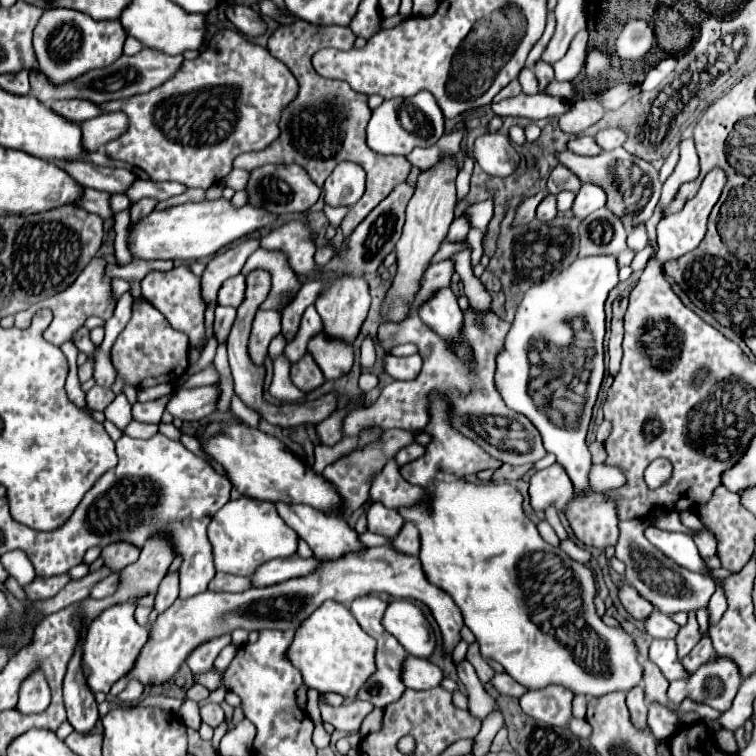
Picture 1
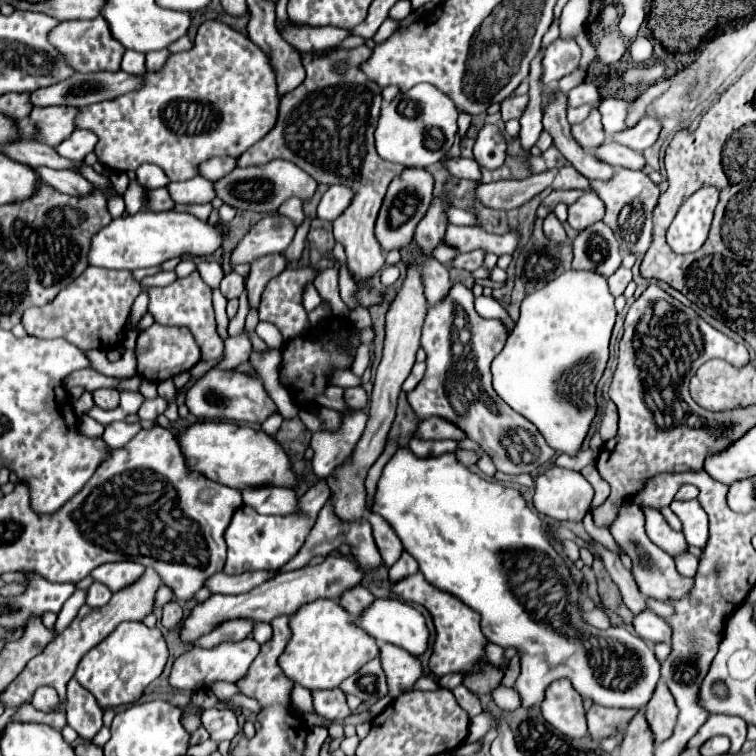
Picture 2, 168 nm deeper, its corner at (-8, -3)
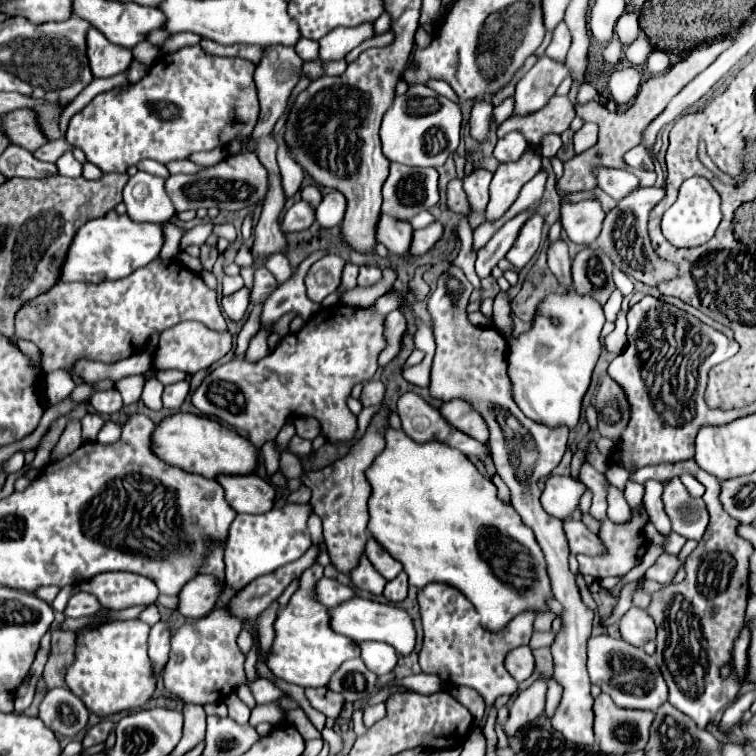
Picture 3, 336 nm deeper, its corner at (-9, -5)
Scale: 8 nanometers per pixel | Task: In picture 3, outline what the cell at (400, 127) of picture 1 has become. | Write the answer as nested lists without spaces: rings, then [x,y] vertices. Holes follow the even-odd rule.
[[[409,86],[403,96],[395,96],[391,108],[383,116],[381,144],[383,154],[391,162],[407,166],[433,166],[439,168],[457,150],[461,132],[461,110],[445,96],[437,96],[429,86]]]

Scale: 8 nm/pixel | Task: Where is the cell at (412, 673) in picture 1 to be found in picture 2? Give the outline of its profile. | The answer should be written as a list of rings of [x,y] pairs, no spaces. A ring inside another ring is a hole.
[[[380,644],[380,662],[388,678],[390,698],[398,698],[402,692],[412,690],[414,682],[422,676],[422,666],[416,656],[408,654],[404,648],[392,644]]]

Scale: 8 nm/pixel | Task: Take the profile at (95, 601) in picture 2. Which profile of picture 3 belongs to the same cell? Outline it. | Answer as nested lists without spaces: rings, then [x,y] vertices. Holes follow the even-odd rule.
[[[77,592],[71,596],[67,608],[65,608],[65,616],[67,618],[83,618],[83,616],[93,616],[101,610],[101,604],[97,602],[97,598],[89,592]]]

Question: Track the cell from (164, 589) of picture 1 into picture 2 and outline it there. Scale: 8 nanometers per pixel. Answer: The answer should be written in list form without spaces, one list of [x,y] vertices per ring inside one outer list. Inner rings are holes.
[[[178,602],[164,604],[164,610],[162,610],[162,626],[168,628],[168,630],[170,628],[176,628],[180,624],[180,620],[182,620],[182,614],[184,614],[184,610],[182,610],[182,606]]]

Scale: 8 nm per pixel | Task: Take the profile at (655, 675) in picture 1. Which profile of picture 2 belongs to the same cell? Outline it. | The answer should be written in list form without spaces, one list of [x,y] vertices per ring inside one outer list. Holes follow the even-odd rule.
[[[660,682],[652,700],[646,706],[646,720],[654,734],[656,744],[664,742],[672,736],[674,726],[676,726],[676,714],[678,714],[676,702],[674,702],[668,686],[664,686],[664,682]]]

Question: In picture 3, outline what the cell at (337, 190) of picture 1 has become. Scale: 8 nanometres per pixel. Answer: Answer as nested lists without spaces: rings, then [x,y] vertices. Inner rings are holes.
[[[331,190],[329,194],[325,194],[315,210],[317,222],[325,228],[333,228],[341,224],[343,214],[345,214],[345,196],[339,190]]]

